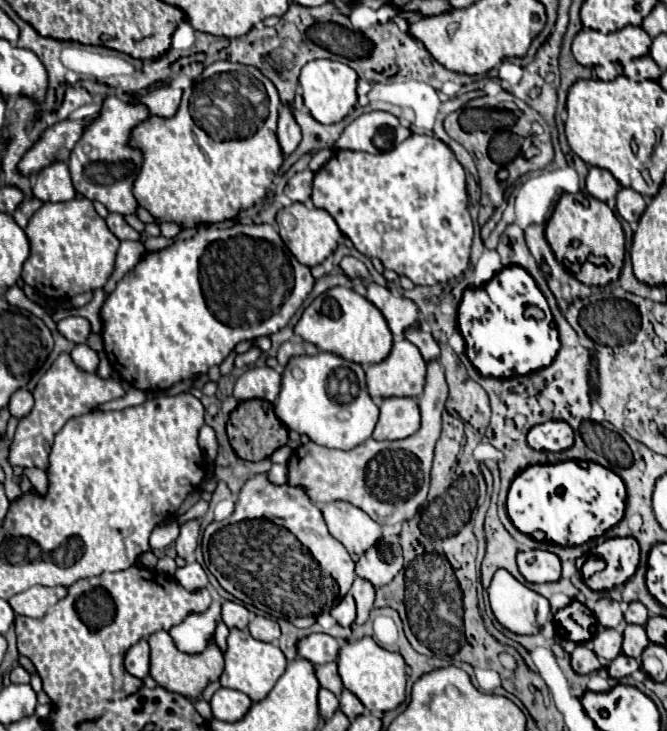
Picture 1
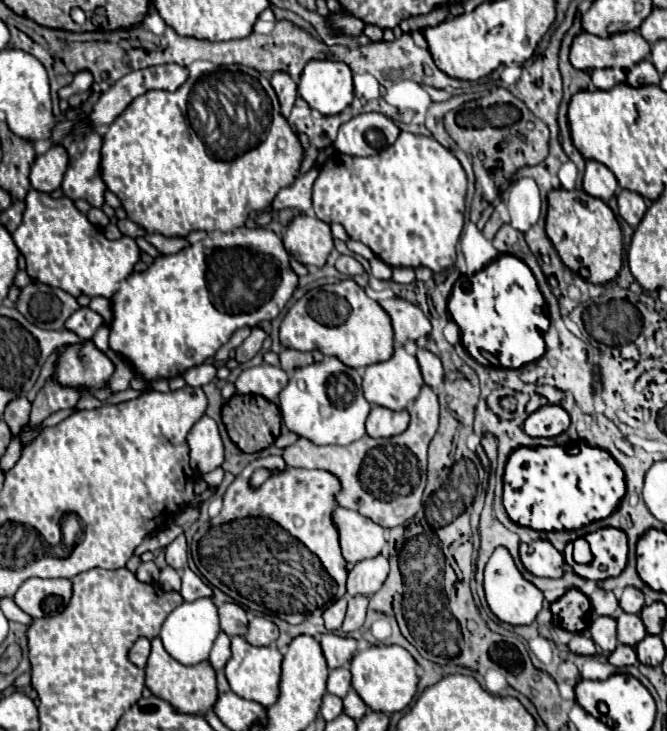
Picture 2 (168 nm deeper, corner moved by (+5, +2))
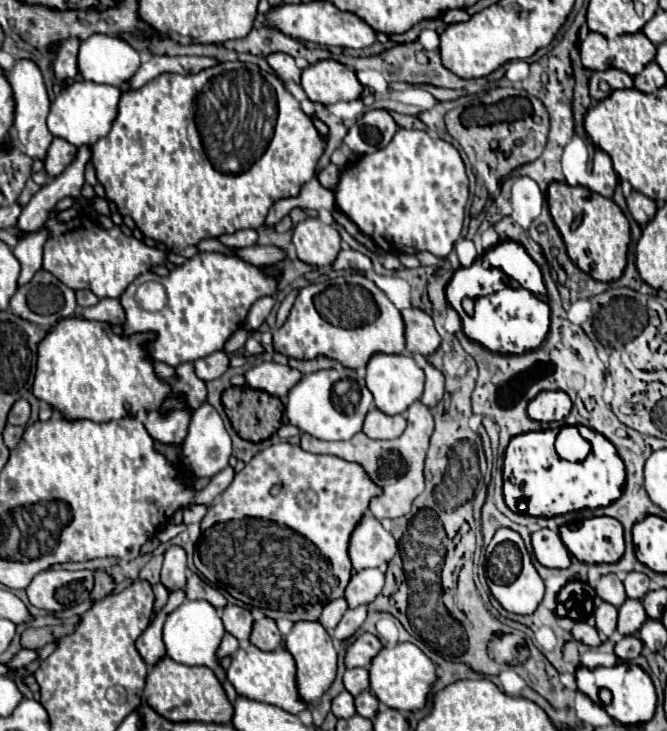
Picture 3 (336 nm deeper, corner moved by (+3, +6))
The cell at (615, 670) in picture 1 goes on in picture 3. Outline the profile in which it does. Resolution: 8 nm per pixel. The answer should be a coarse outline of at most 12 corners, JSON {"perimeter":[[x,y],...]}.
{"perimeter":[[638,636],[622,638],[616,656],[624,662],[638,658],[642,640]]}

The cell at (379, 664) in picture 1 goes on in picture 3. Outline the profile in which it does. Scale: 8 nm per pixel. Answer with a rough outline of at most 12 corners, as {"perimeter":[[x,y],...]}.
{"perimeter":[[414,644],[384,646],[370,662],[372,694],[418,710],[436,680]]}

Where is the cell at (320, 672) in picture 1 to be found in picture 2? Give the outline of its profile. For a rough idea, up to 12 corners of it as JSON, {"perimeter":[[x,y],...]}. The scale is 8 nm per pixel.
{"perimeter":[[348,666],[330,670],[328,692],[344,698],[352,688]]}

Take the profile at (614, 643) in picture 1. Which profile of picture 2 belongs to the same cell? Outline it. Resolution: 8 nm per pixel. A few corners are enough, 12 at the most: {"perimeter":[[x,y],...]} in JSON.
{"perimeter":[[598,616],[590,624],[602,652],[616,648],[616,620]]}

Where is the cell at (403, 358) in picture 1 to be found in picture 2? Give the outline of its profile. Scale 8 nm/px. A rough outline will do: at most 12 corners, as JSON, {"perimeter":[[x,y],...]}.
{"perimeter":[[402,346],[370,364],[362,386],[370,404],[406,410],[424,380]]}

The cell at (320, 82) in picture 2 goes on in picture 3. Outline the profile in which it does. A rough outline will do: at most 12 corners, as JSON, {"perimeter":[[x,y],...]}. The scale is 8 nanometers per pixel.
{"perimeter":[[336,60],[302,70],[306,96],[330,106],[356,100],[362,84]]}

